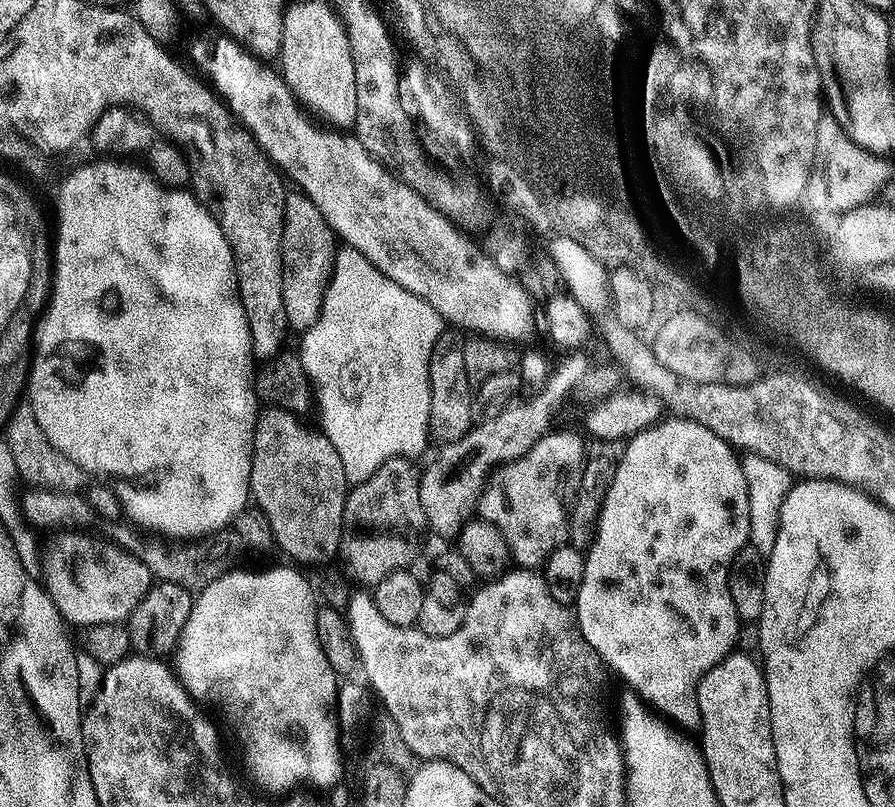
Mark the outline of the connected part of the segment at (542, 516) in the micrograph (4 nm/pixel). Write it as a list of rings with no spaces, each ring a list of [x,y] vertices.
[[[549,431],[543,436],[526,454],[522,454],[517,460],[508,464],[502,464],[487,480],[484,481],[484,488],[480,492],[478,501],[479,519],[493,524],[502,534],[502,538],[508,547],[508,555],[513,565],[536,570],[543,565],[554,549],[565,543],[564,531],[568,528],[568,508],[564,505],[564,491],[568,483],[581,471],[586,451],[585,441],[570,432]]]

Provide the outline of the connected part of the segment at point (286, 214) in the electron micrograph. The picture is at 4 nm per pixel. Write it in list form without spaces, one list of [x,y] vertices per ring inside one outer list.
[[[299,190],[284,192],[282,210],[282,306],[291,329],[313,328],[320,317],[324,287],[332,272],[332,257],[335,255],[336,240],[332,227],[322,218],[318,206]]]

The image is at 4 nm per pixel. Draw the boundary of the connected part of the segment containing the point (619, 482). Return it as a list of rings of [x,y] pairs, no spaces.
[[[679,418],[661,419],[651,428],[627,437],[624,446],[624,453],[622,451],[619,453],[616,466],[612,469],[612,479],[602,493],[602,503],[594,521],[594,535],[584,552],[582,582],[574,605],[574,627],[580,633],[580,638],[596,651],[605,669],[609,673],[617,672],[628,683],[625,685],[645,704],[655,709],[661,717],[696,730],[700,726],[700,711],[696,697],[700,679],[715,664],[725,660],[734,651],[742,625],[740,617],[734,610],[734,602],[730,602],[728,589],[728,568],[732,565],[734,554],[738,554],[738,550],[742,550],[748,544],[748,495],[746,478],[742,474],[740,465],[741,457],[737,449],[722,438],[718,438],[714,430],[706,430],[706,426],[693,420]]]

